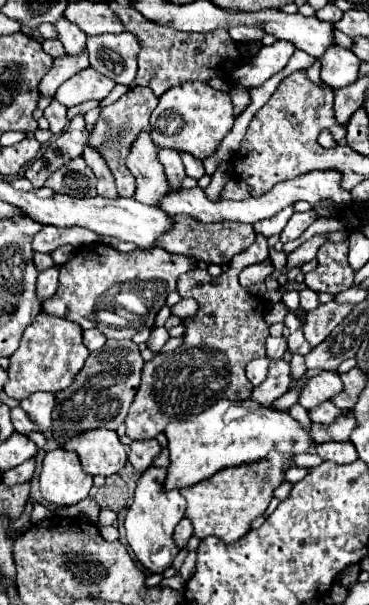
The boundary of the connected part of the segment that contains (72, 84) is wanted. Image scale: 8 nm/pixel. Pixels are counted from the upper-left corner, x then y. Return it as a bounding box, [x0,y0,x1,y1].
[55,68,115,108]

